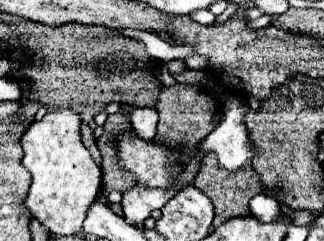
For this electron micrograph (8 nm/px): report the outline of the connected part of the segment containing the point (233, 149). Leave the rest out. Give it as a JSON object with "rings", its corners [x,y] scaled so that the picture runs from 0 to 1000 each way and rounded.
{"rings":[[[701,402],[688,419],[688,494],[664,527],[664,544],[633,577],[614,610],[620,635],[664,627],[676,651],[676,685],[694,701],[738,701],[762,668],[775,668],[781,627],[769,610],[769,560],[750,519],[750,477],[762,436],[744,427],[731,402]]]}

